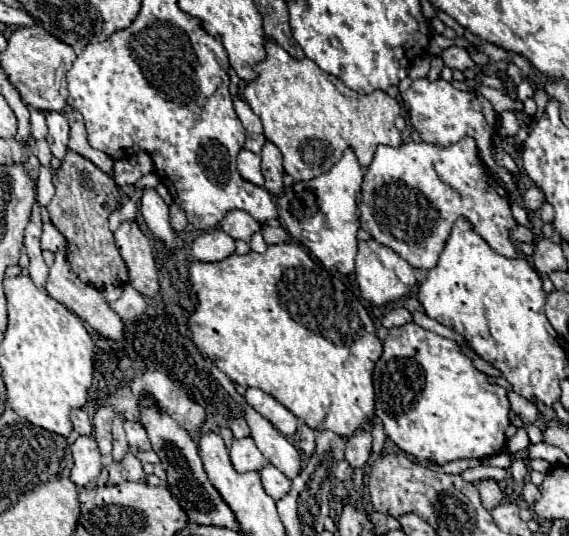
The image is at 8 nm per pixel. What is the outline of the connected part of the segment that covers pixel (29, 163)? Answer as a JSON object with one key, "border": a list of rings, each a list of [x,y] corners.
{"border":[[[29,154],[21,164],[23,164],[25,172],[29,174],[29,178],[31,178],[31,180],[37,180],[37,176],[39,176],[39,166],[41,166],[39,160],[37,160],[33,154]]]}

